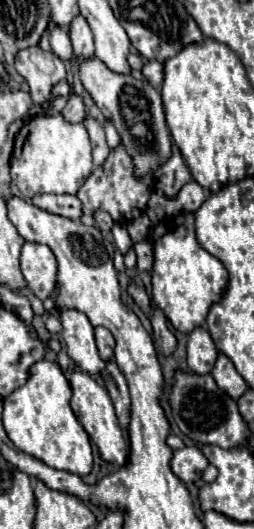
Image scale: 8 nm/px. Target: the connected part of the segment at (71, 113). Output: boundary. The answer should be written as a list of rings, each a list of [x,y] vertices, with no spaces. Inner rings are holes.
[[[70,97],[64,111],[62,111],[64,119],[66,121],[72,121],[72,123],[82,123],[86,113],[84,113],[84,101],[80,97]]]

